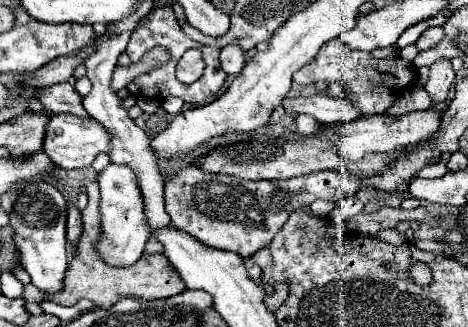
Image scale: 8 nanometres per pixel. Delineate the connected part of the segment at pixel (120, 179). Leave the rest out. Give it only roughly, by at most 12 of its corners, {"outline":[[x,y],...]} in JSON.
{"outline":[[98,175],[96,251],[112,267],[142,257],[150,229],[136,175]]}

